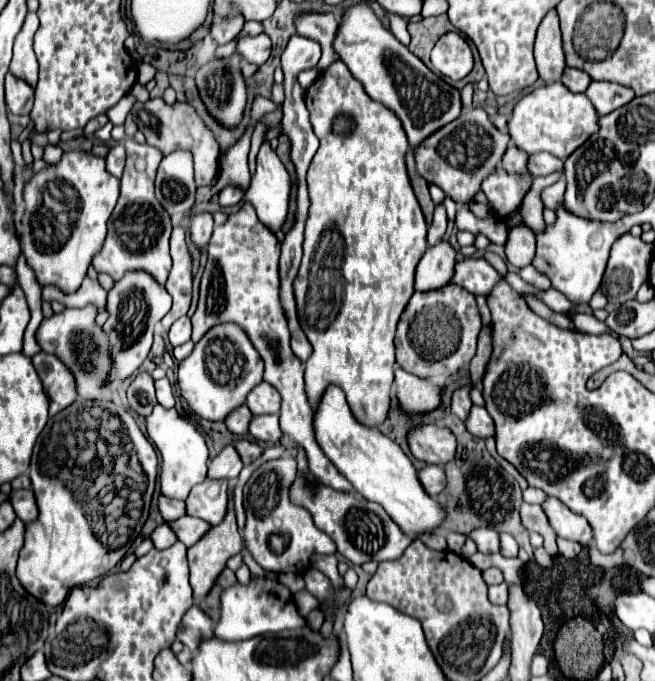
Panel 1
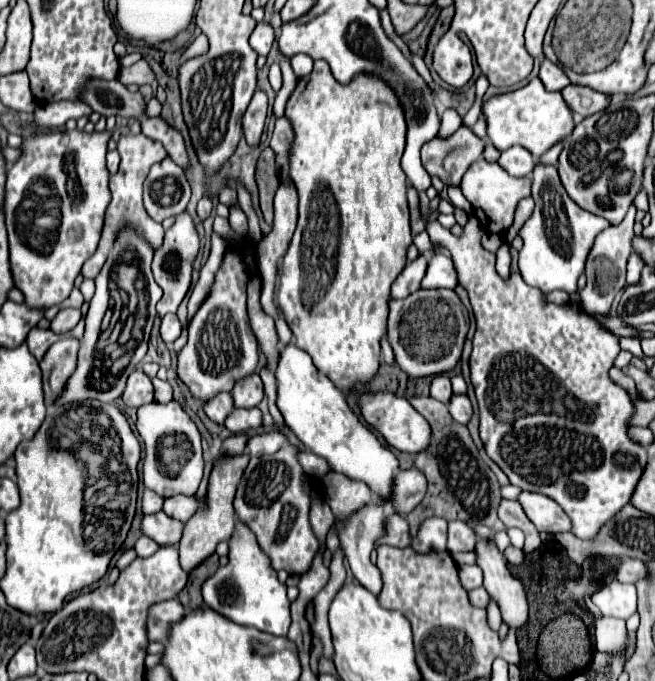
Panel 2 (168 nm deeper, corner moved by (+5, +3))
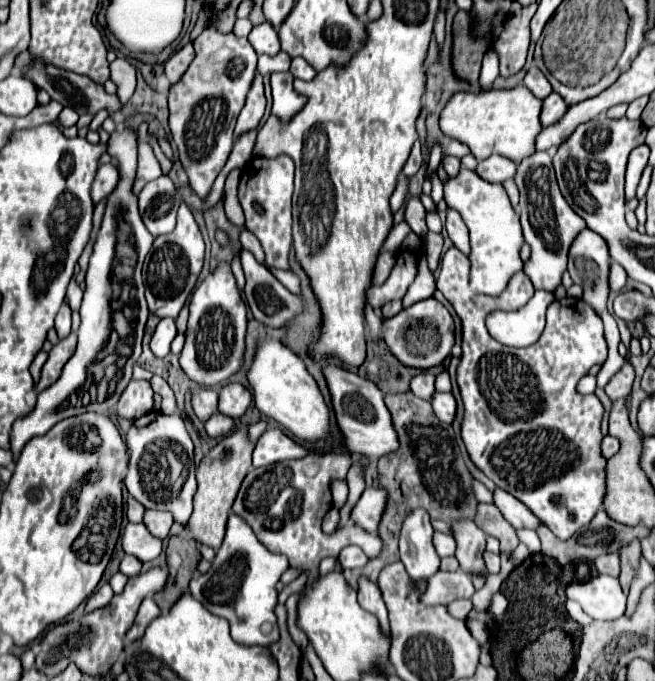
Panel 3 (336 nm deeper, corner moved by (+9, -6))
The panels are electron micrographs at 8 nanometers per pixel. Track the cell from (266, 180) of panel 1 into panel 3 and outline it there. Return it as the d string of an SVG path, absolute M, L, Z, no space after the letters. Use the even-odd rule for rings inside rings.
M256 73L256 79L252 83L252 89L246 97L246 105L242 109L242 113L238 115L236 121L236 129L234 129L234 137L240 137L252 129L258 129L260 119L264 115L264 107L266 107L266 99L264 99L264 87L262 87L262 75Z

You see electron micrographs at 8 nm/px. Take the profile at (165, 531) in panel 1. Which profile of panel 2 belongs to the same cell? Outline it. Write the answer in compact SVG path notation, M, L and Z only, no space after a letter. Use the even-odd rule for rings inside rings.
M142 536L142 538L136 540L134 550L136 550L136 556L138 556L138 558L148 558L148 556L152 556L158 548L156 548L156 544L154 544L152 540L146 540L146 538Z

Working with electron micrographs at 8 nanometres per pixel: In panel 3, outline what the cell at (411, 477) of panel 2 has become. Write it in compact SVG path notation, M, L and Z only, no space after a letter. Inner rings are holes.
M364 489L360 501L356 503L350 519L364 527L370 533L378 531L382 515L388 505L388 491L386 489Z

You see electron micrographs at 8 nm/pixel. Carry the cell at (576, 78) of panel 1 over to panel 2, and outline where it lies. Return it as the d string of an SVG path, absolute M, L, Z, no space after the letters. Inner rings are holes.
M542 60L538 78L542 80L542 84L544 84L548 90L562 90L566 84L570 84L570 80L566 80L564 70L562 70L560 66L552 64L550 60Z

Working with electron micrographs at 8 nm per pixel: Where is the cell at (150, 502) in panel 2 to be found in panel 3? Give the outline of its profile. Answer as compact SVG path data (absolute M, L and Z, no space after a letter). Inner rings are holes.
M128 497L128 511L126 511L128 521L140 523L142 517L144 517L144 513L146 513L146 507L140 501L134 501L134 497Z

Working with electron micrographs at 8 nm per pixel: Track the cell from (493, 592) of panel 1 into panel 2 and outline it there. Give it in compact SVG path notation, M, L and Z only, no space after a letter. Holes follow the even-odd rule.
M474 588L468 592L468 596L470 596L470 604L474 604L476 608L484 608L490 600L490 596L484 592L484 588Z

